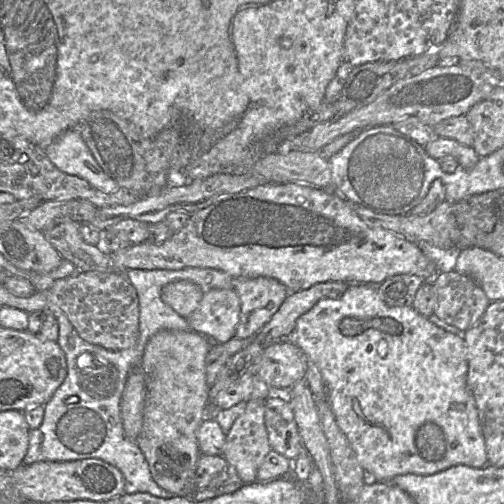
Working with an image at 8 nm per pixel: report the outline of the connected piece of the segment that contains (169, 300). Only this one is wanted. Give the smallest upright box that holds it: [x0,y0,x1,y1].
[161,280,202,319]

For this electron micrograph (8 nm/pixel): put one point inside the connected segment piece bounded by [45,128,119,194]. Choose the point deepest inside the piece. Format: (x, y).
(69, 153)

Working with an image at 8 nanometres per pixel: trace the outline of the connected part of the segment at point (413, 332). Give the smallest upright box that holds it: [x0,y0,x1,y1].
[292,284,488,482]

